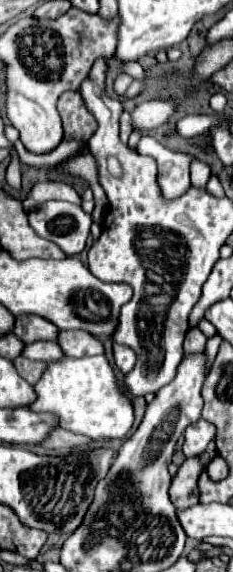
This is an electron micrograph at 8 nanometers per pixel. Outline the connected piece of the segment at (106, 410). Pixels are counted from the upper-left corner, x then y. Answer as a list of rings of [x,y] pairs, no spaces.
[[[106,356],[66,358],[48,364],[42,380],[36,384],[36,394],[36,402],[30,406],[34,412],[56,414],[60,418],[60,428],[92,440],[124,438],[134,424],[132,400],[118,382]]]

